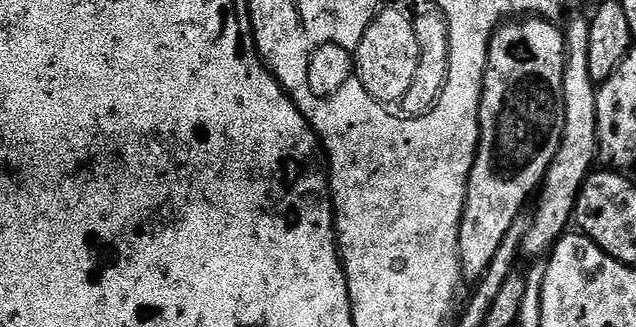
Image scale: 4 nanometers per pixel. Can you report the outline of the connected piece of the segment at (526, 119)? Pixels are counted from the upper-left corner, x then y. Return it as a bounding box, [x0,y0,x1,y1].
[460,17,564,281]

